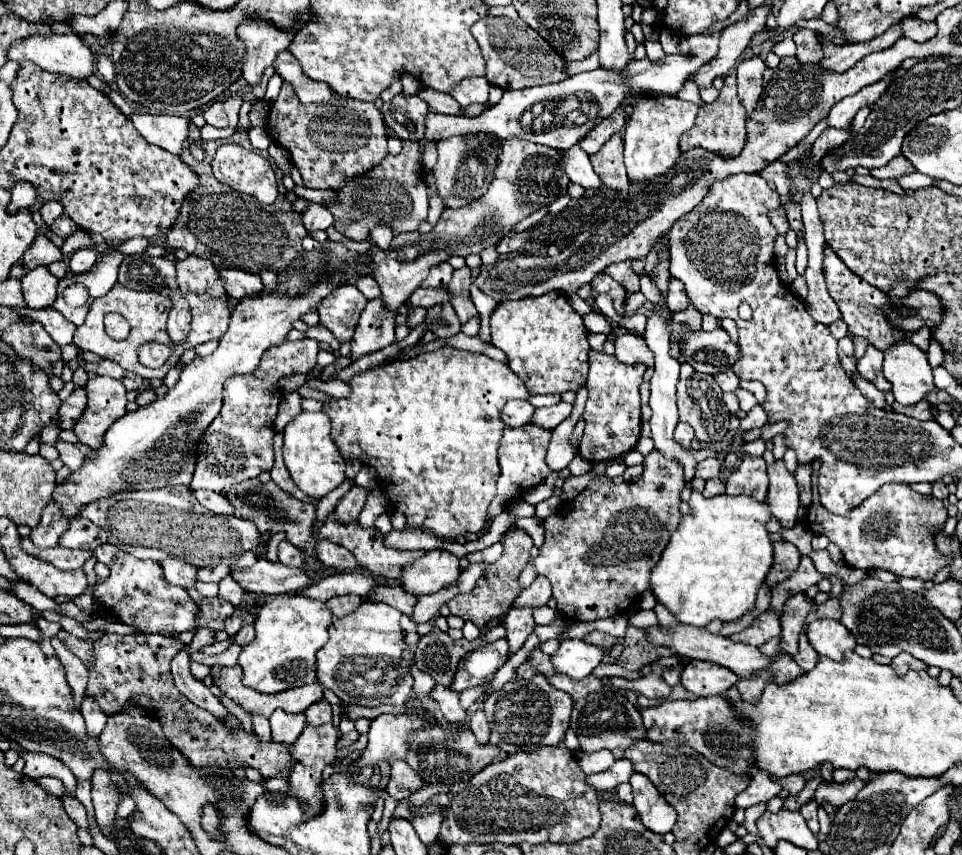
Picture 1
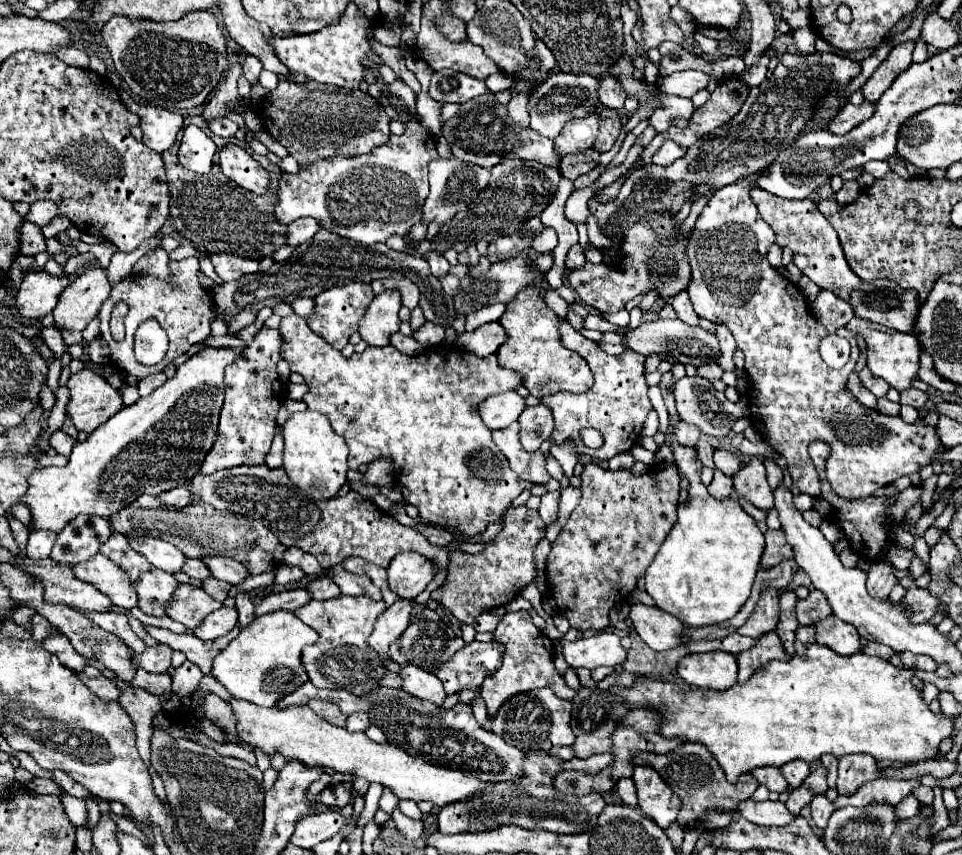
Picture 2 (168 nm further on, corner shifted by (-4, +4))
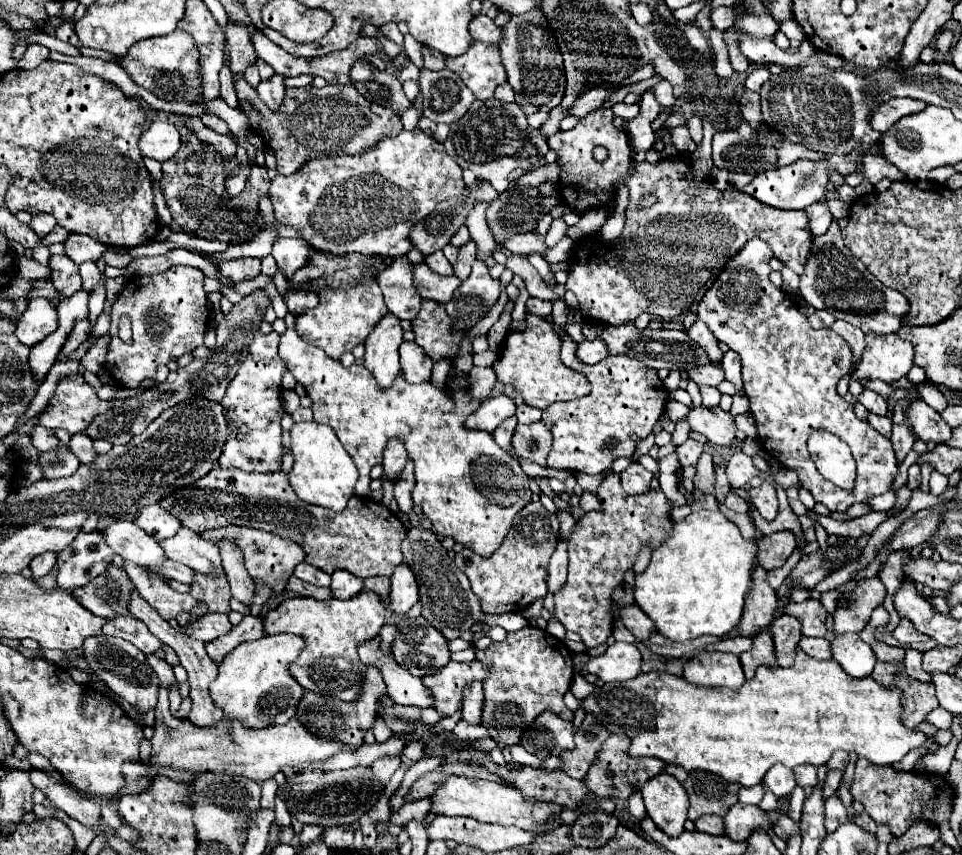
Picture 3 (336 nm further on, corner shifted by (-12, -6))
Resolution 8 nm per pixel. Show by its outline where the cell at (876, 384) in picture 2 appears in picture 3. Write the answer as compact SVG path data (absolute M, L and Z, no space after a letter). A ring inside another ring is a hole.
M865 389L865 391L857 397L857 401L859 401L861 405L865 405L865 409L871 411L871 413L875 413L875 415L885 415L885 413L887 413L887 403L885 403L885 399L883 399L879 393L875 393L875 391Z

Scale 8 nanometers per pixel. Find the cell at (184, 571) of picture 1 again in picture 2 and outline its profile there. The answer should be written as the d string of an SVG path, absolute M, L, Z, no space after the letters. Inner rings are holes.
M143 537L143 539L129 539L131 547L147 557L147 561L167 573L183 571L185 555L171 543L155 537Z

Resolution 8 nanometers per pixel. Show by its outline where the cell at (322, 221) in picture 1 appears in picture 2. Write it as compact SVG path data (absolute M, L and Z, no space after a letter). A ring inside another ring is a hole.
M297 219L289 225L289 231L287 231L287 245L301 245L305 241L309 241L317 231L321 229L321 223L317 223L317 219Z

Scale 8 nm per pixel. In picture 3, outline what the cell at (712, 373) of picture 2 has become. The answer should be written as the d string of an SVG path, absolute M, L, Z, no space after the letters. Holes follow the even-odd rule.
M701 365L693 371L687 371L689 379L695 381L699 387L701 385L711 385L717 387L723 381L723 369L719 365Z

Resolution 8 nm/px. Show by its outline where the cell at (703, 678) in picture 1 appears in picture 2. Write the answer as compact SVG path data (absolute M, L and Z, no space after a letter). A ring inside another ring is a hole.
M725 651L693 653L679 661L677 673L691 687L725 691L737 683L737 659Z

